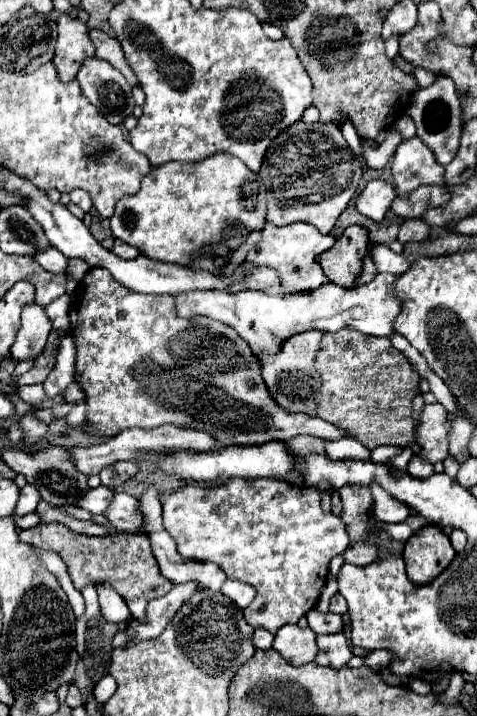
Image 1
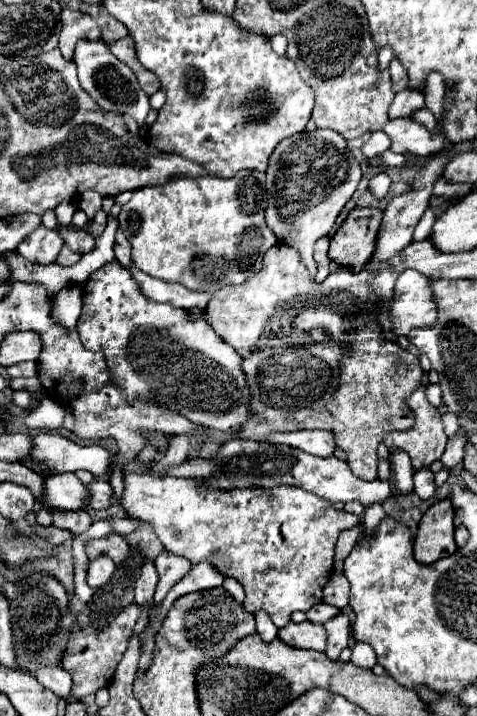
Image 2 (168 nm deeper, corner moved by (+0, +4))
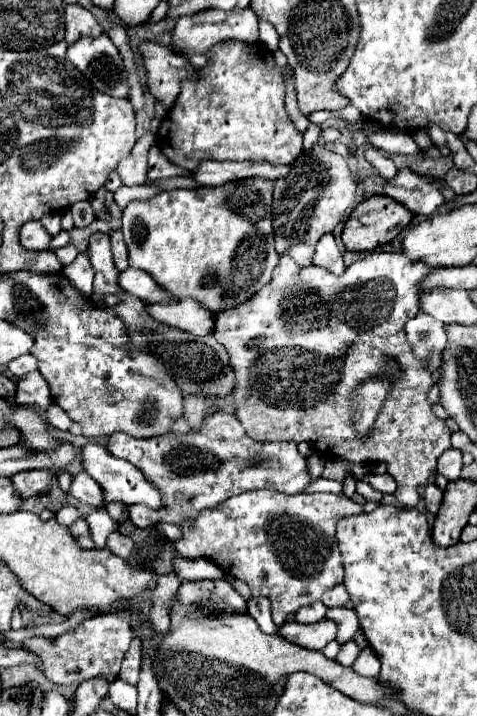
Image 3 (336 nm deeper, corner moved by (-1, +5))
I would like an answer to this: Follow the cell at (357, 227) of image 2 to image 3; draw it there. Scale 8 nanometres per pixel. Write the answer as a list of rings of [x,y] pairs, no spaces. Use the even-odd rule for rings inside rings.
[[[373,195],[369,199],[363,199],[355,211],[351,213],[351,217],[347,219],[341,239],[347,251],[375,251],[381,245],[389,243],[391,239],[395,239],[399,235],[399,231],[403,227],[407,227],[411,223],[413,215],[407,213],[407,209],[403,209],[403,205],[391,201],[385,195]]]

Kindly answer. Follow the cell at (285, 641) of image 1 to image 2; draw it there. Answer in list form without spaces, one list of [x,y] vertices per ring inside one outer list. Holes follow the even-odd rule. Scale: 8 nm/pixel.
[[[288,622],[284,628],[278,630],[278,638],[284,640],[288,646],[294,648],[306,648],[306,650],[326,650],[326,630],[322,624],[314,622]]]

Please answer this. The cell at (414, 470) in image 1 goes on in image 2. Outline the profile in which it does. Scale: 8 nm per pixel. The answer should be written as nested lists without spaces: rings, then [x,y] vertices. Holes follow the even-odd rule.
[[[418,470],[414,474],[414,494],[422,500],[428,500],[434,496],[436,484],[434,484],[434,474],[432,470]]]

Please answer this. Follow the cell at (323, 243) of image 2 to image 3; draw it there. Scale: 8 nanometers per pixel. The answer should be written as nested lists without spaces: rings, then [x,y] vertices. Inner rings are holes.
[[[331,233],[323,235],[317,243],[317,251],[315,251],[315,257],[313,257],[313,263],[319,265],[319,267],[325,267],[329,269],[331,273],[339,275],[343,273],[345,265],[343,265],[343,257],[341,257],[341,251],[333,239]]]

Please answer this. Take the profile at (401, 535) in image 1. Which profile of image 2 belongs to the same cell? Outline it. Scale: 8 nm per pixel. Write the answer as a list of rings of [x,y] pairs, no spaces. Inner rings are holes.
[[[370,506],[370,508],[366,508],[366,514],[364,514],[364,526],[368,530],[372,530],[372,528],[376,528],[380,524],[380,520],[384,516],[386,516],[386,512],[384,512],[382,506]]]

